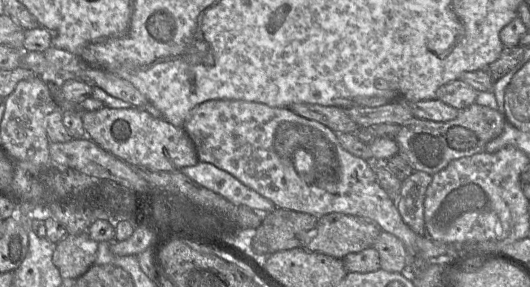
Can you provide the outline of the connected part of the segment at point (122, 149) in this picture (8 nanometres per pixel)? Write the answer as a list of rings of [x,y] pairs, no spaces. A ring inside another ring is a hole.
[[[57,76],[46,83],[57,104],[57,109],[62,112],[73,111],[80,115],[86,131],[85,137],[131,167],[173,172],[199,162],[195,146],[183,128],[176,127],[165,119],[157,119],[136,107],[131,109],[103,107],[100,110],[88,112],[81,107],[80,103],[70,103],[65,99],[62,92],[64,82],[60,76]]]

